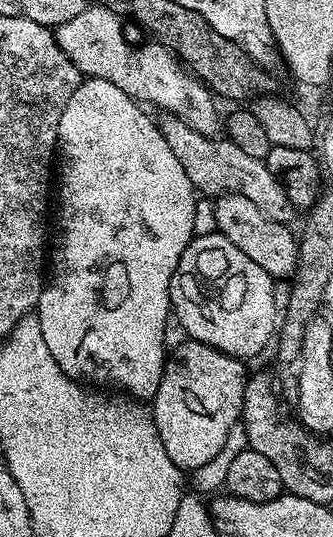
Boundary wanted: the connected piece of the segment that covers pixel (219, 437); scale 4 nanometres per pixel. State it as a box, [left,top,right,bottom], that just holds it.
[151,339,245,471]

